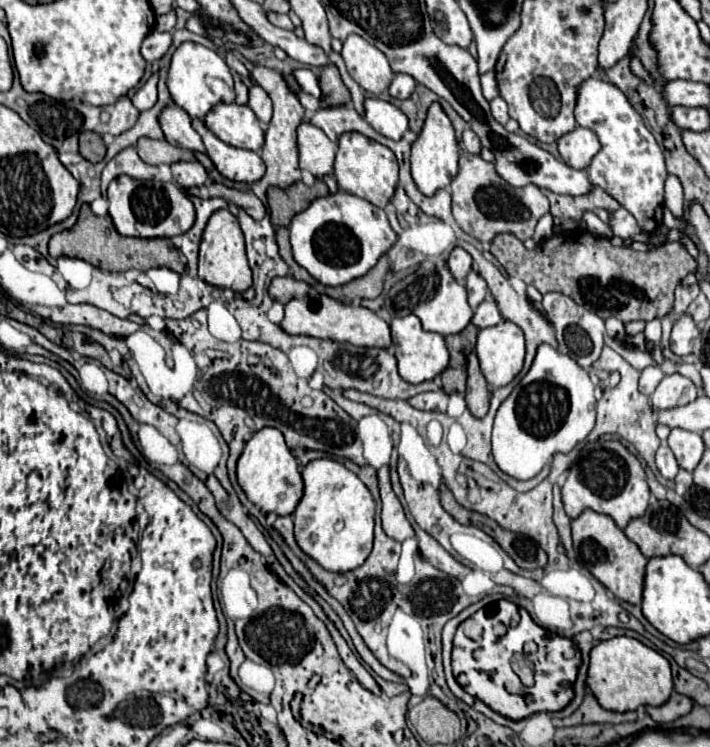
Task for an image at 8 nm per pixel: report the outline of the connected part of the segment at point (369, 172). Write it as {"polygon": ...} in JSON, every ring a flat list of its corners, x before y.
{"polygon":[[359,132,341,134,337,140,337,146,339,148,335,154,335,178,337,178,339,188,365,198,367,202,371,202,379,208,385,208,389,204,389,200,395,192,395,184,397,184,395,154,387,146,383,146]]}

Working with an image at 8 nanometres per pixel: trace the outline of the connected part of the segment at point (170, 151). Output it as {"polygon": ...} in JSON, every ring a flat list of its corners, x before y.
{"polygon":[[139,138,139,142,135,144,135,150,143,162,153,164,153,166,175,164,181,160,193,160,195,158,191,150,183,150,183,148,169,144,167,140,153,140,153,138]]}

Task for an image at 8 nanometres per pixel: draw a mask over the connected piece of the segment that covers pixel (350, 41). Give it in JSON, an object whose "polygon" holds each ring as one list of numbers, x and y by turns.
{"polygon":[[351,34,343,42,341,56,345,60,345,66,351,74,351,78,367,92,381,94,389,88,393,80,393,70,389,66,389,60,381,50,377,50,373,44,363,40,357,34]]}

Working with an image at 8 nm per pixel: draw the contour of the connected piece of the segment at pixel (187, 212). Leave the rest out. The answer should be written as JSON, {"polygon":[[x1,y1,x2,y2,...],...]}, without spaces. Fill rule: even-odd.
{"polygon":[[117,176,109,184,109,216,119,234,139,238,173,238,185,234,195,222,195,206,191,198,175,182,135,180,131,176]]}

